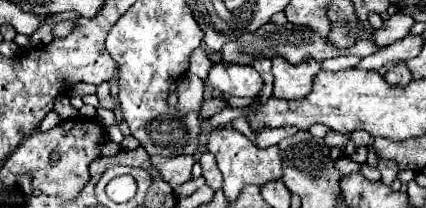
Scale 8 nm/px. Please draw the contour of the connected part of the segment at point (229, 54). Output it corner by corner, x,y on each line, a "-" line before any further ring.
266,23
262,25
260,29
256,29
254,33
244,33
242,37
238,37
236,41
230,41
224,45
224,49
216,51
216,53
210,53
210,61
212,63
236,63
236,65
252,65
256,59
262,59
262,57
268,57
268,59
274,59
274,57
282,57
286,59
290,65
300,65
306,57
312,57
314,61
322,63
324,59
330,59
330,57
338,57
338,55
356,55
356,57
368,57
376,51
380,51
382,47
376,45
376,41
372,39
360,39
356,41
352,47
336,47
332,41
320,37
316,31
304,27
304,25
294,25
294,23
284,23
284,25
276,25
276,23

